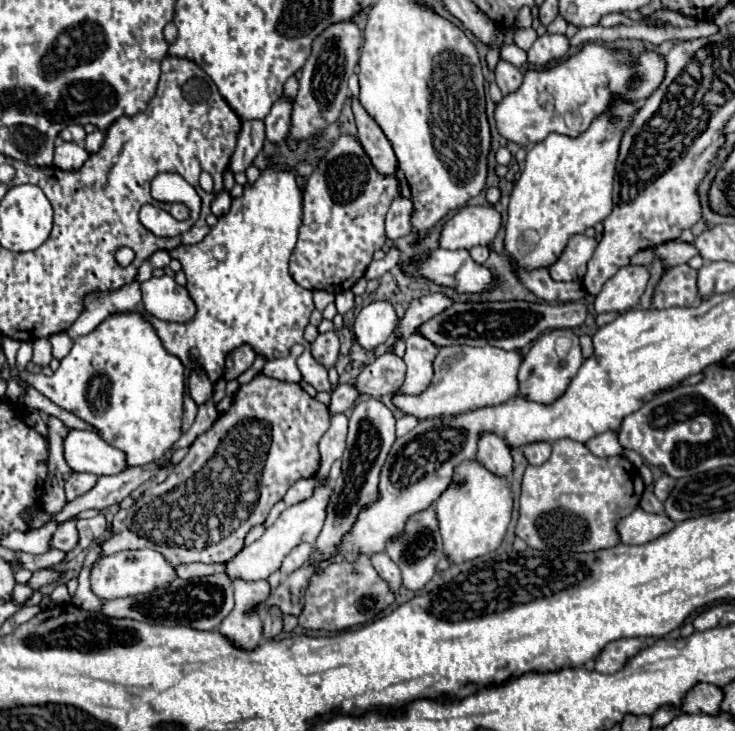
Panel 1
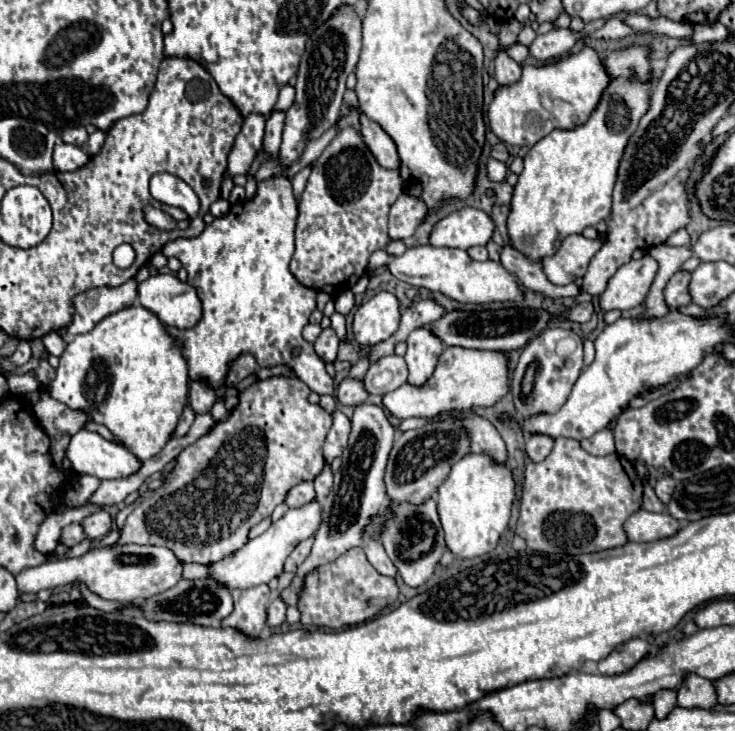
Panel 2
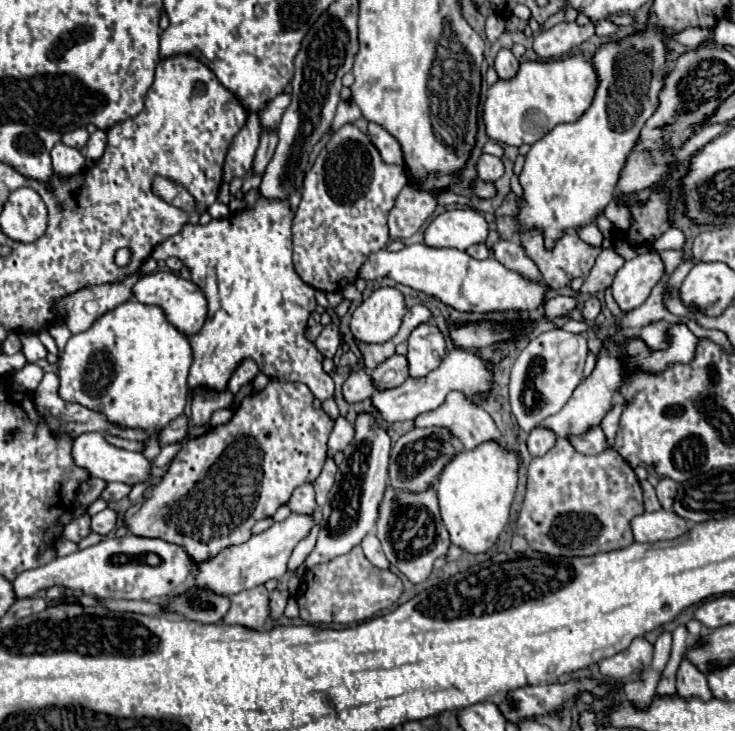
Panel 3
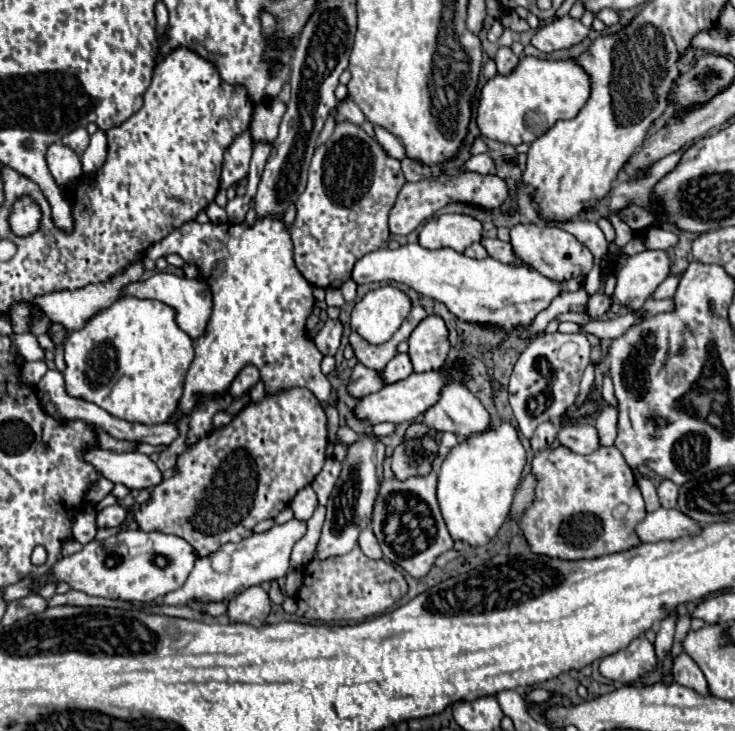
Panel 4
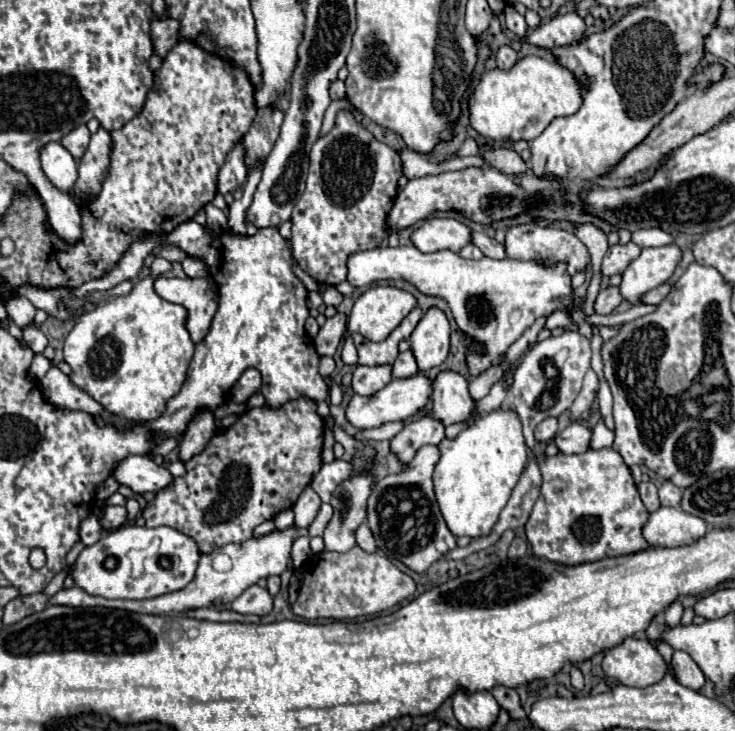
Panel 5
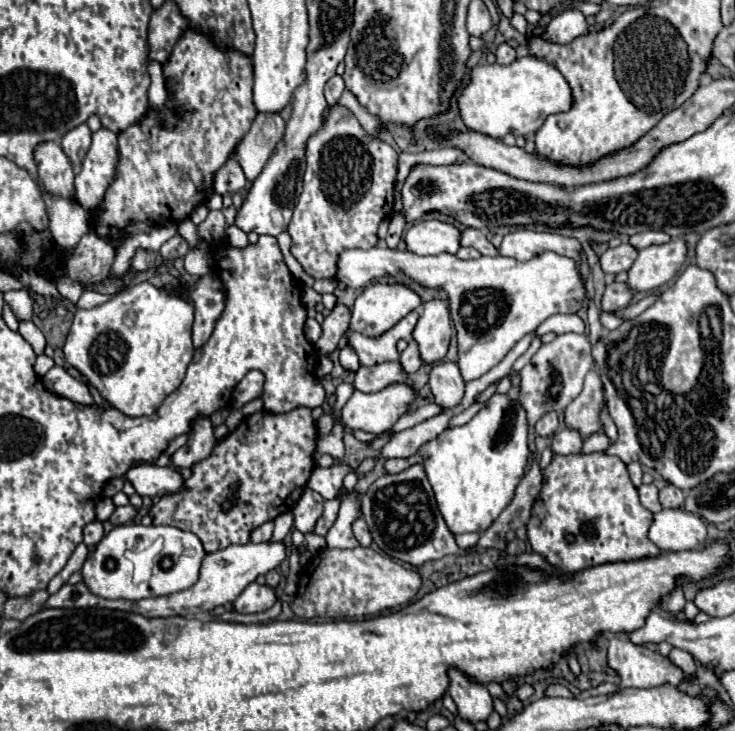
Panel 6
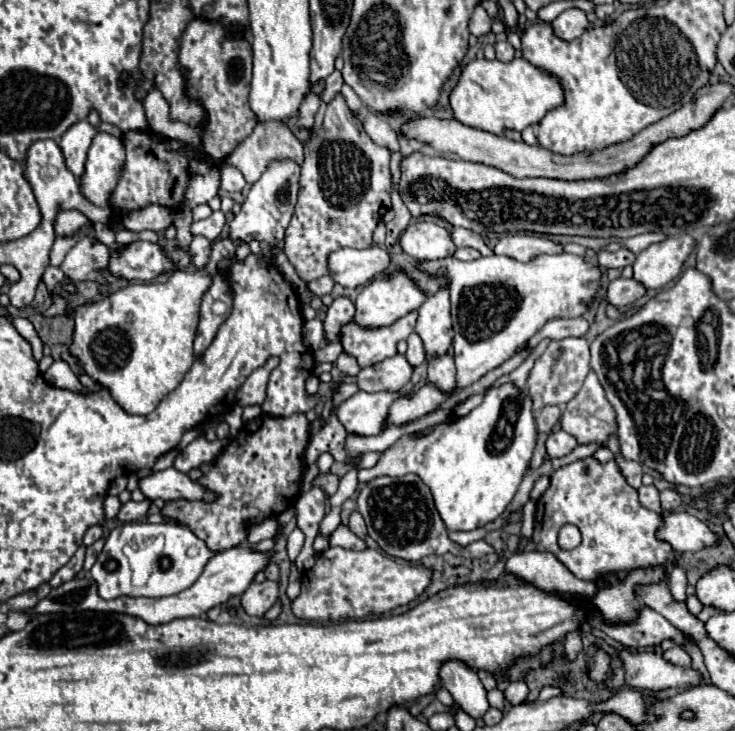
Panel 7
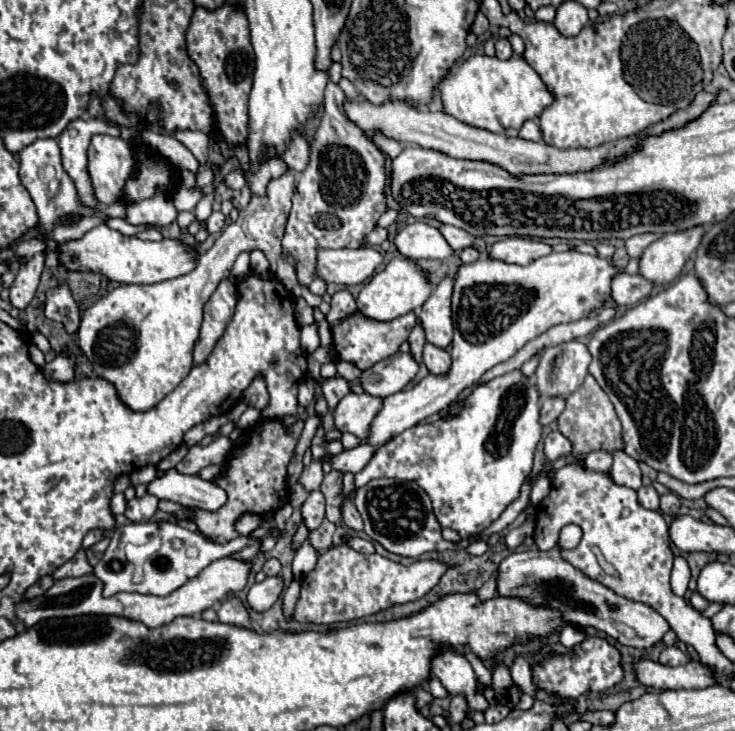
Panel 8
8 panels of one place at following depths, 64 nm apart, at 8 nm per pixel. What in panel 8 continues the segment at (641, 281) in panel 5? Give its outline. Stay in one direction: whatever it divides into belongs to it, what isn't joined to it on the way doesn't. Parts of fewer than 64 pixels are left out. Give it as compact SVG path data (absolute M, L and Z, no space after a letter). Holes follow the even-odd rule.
M692 226L684 232L668 232L650 244L640 258L640 274L656 286L668 284L680 276L686 260L696 252L704 236L704 226Z

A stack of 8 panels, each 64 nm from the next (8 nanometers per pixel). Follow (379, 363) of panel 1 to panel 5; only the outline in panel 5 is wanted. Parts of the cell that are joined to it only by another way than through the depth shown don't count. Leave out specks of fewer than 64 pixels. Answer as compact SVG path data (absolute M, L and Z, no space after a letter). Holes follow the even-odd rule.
M406 350L406 352L400 352L396 362L392 364L392 374L394 378L410 378L418 372L418 366L416 366L416 358L412 354L412 350Z

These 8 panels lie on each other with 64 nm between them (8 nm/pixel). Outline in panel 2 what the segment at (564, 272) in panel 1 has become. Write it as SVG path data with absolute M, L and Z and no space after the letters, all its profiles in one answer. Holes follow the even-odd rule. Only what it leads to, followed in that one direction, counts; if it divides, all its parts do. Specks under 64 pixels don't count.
M582 234L566 236L556 254L540 260L546 278L556 286L566 286L574 282L574 278L584 276L600 244L602 240L588 240Z

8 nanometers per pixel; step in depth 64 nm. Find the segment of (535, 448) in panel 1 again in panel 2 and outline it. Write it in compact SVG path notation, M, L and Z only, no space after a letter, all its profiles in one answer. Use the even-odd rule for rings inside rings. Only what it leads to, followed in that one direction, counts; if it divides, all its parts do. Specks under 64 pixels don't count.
M528 434L526 436L526 452L532 462L544 460L552 452L552 446L554 446L554 440L546 434Z

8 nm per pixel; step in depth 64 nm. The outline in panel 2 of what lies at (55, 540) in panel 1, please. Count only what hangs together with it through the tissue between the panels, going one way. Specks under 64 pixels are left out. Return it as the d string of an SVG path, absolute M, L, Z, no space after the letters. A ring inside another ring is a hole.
M68 524L62 530L62 536L60 536L60 542L62 544L76 546L80 540L84 540L84 528L82 528L82 524Z

